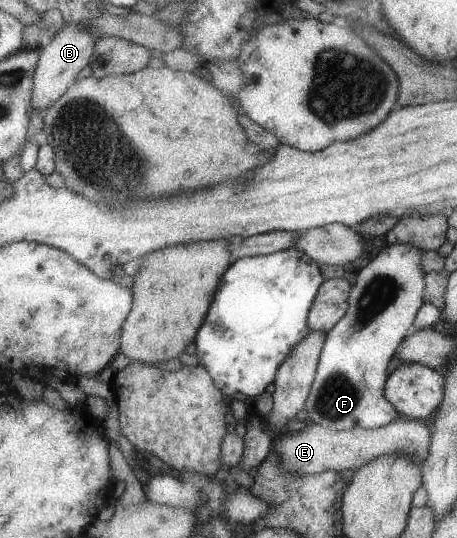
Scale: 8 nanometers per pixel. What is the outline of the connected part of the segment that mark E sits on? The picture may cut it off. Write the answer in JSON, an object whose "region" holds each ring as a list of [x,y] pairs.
{"region":[[[396,419],[387,426],[373,430],[338,431],[313,423],[299,432],[285,432],[275,436],[272,450],[277,452],[277,456],[279,454],[283,456],[281,464],[285,470],[301,476],[323,474],[327,470],[340,471],[344,468],[357,471],[361,466],[369,464],[371,460],[389,454],[409,454],[424,463],[429,454],[429,446],[433,442],[433,427],[430,421]]]}

